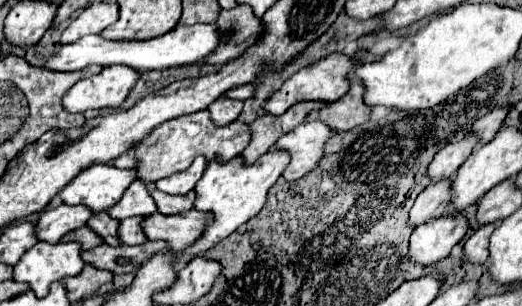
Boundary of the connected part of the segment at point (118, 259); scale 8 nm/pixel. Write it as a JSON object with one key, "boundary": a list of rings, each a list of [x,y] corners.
{"boundary":[[[146,241],[142,245],[118,245],[110,247],[100,243],[96,249],[82,251],[82,257],[86,265],[94,265],[96,269],[106,269],[112,273],[128,273],[136,271],[138,265],[142,265],[152,253],[162,251],[166,247],[164,241]]]}

